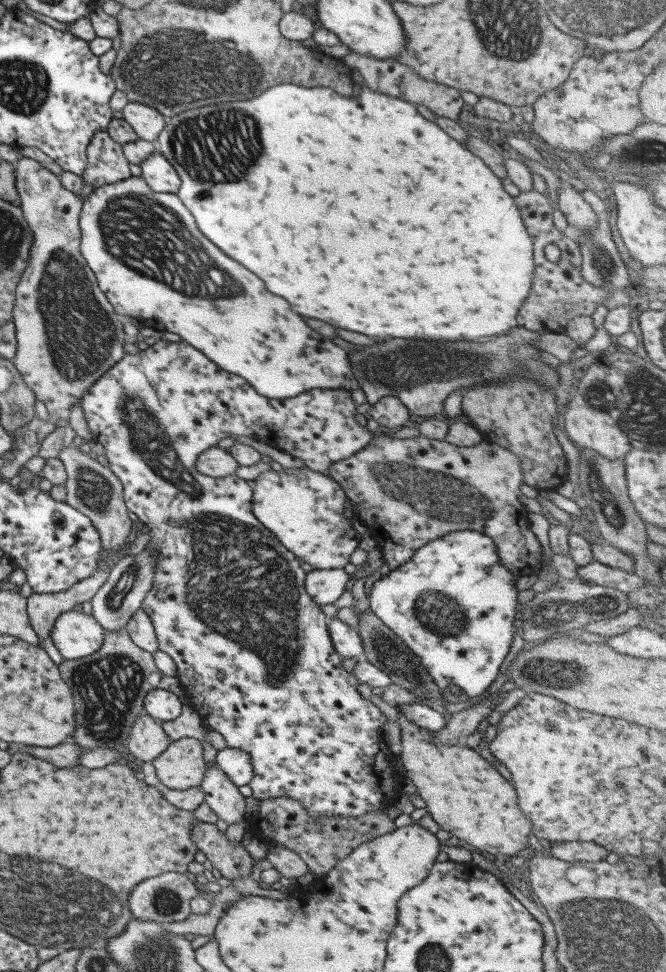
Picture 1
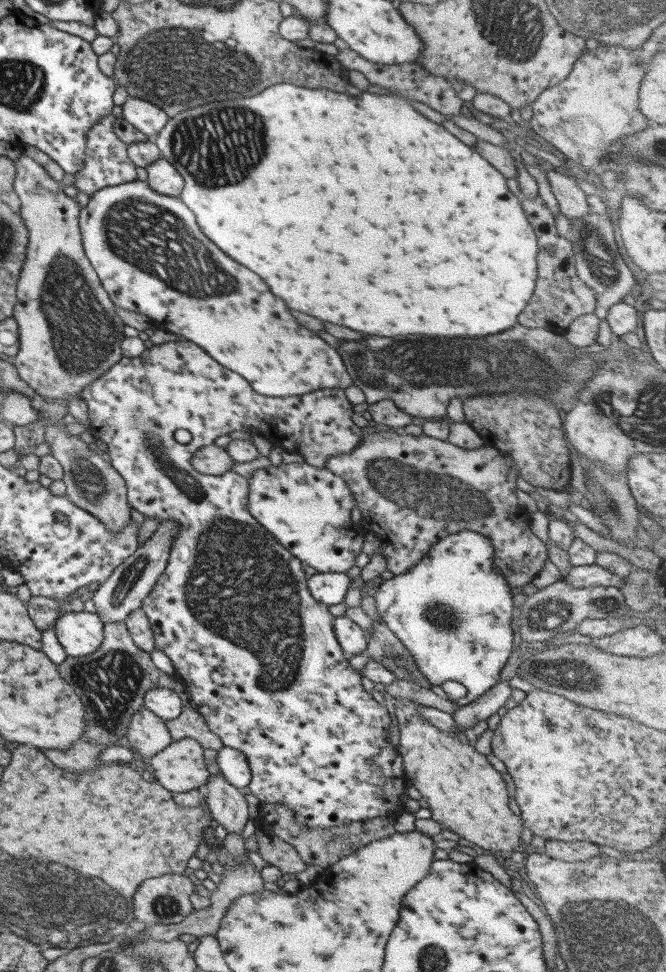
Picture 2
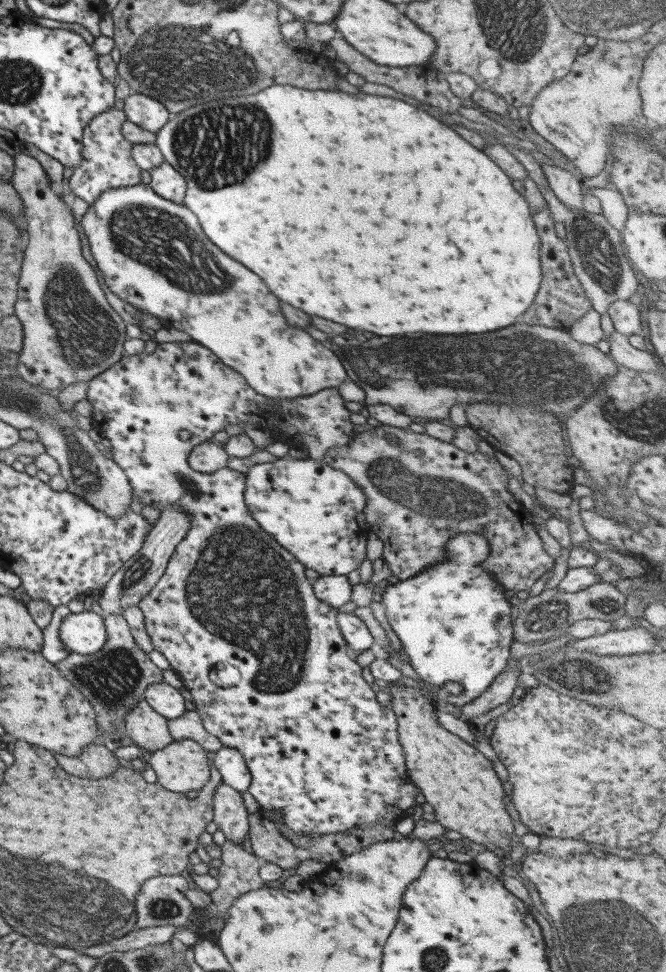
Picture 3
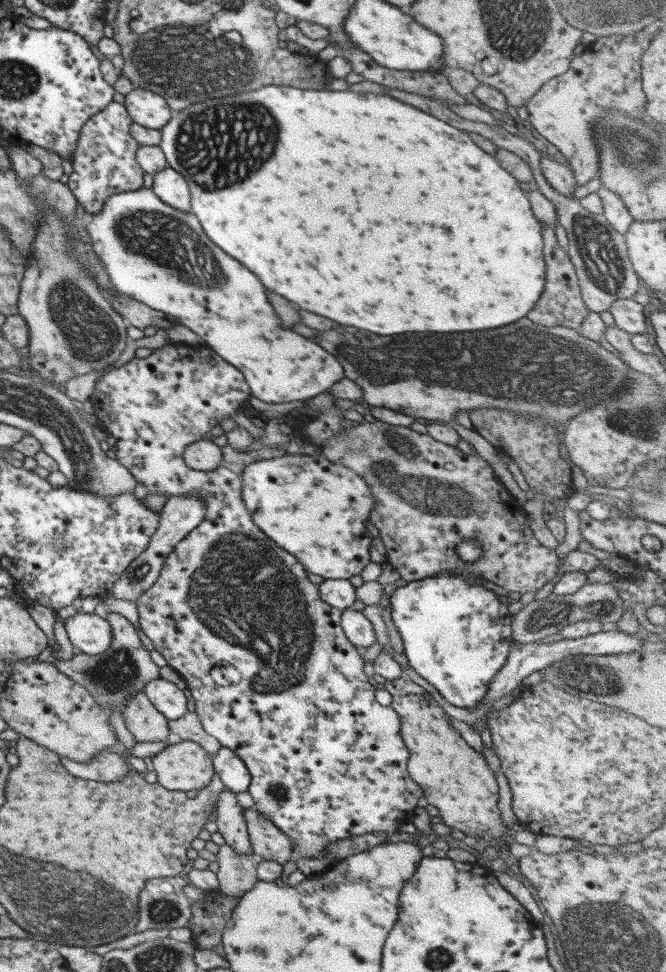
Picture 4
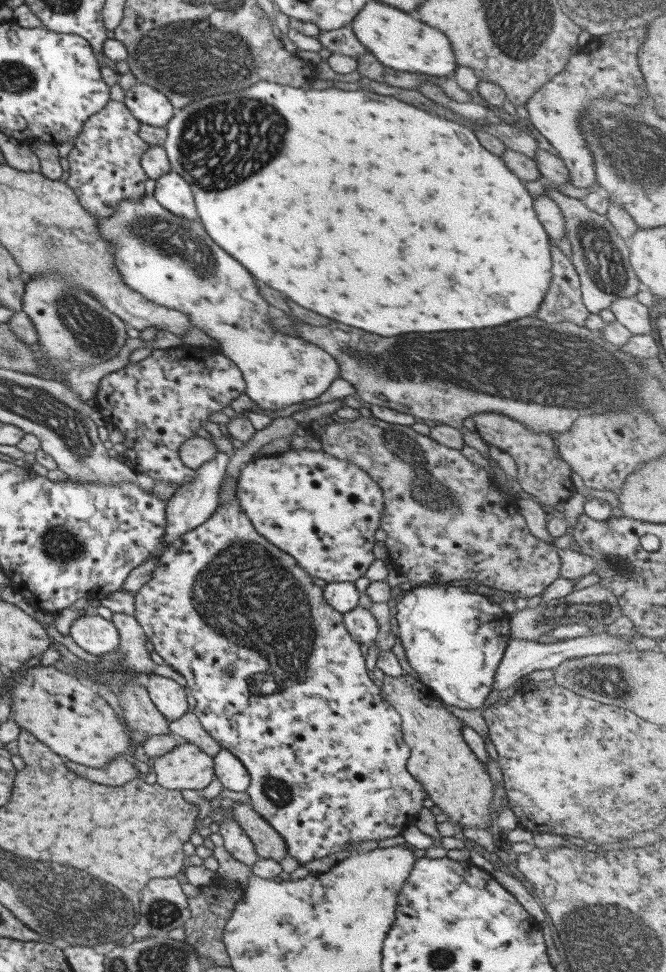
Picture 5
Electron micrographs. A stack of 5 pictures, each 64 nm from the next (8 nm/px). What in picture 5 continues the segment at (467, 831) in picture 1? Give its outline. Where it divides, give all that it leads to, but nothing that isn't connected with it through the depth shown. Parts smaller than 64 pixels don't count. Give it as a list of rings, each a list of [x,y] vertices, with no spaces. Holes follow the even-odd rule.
[[[403,674],[391,678],[385,675],[381,682],[386,702],[399,713],[402,739],[410,748],[406,760],[408,773],[419,782],[434,806],[448,816],[448,820],[459,827],[488,830],[493,823],[489,817],[493,783],[484,764],[465,744],[461,734],[463,723],[443,707],[429,687],[413,677]]]

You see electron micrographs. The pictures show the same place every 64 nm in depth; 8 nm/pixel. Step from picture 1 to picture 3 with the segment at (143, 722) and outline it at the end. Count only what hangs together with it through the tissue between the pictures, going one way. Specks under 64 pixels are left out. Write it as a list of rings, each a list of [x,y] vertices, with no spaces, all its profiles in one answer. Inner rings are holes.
[[[144,699],[137,702],[124,716],[122,731],[127,743],[150,750],[150,753],[161,750],[172,741],[166,719],[155,712]]]

